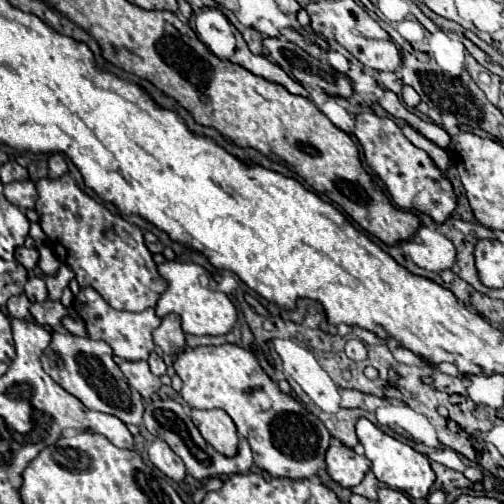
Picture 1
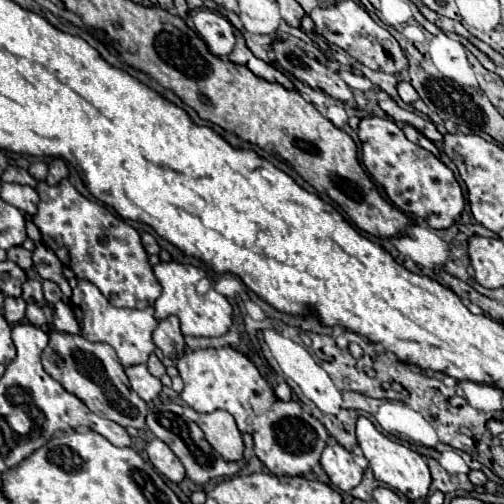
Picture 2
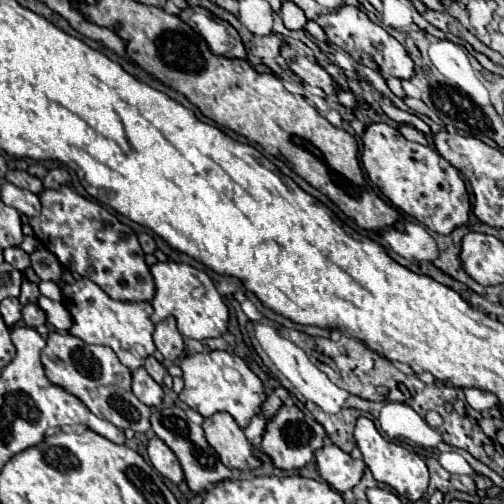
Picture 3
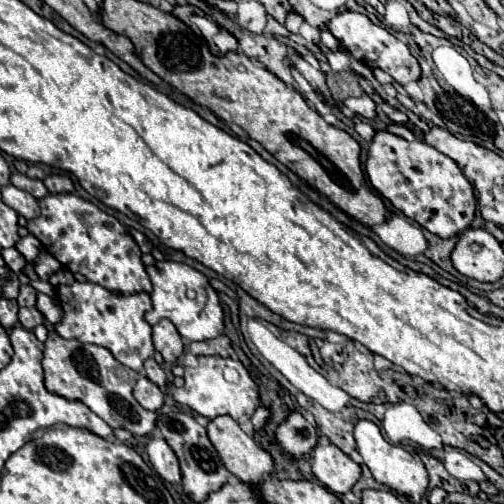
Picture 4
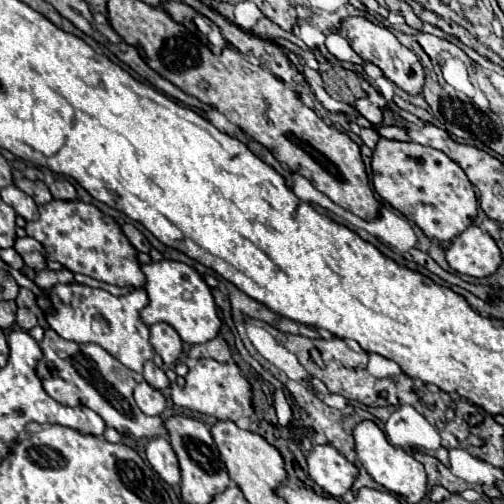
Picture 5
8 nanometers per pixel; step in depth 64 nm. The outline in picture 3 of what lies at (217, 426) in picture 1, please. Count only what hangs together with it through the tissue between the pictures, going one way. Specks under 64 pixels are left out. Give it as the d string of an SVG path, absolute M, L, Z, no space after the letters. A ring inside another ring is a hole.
M216 412L202 424L208 444L218 452L224 466L232 470L254 470L262 460L254 456L248 438L228 412Z

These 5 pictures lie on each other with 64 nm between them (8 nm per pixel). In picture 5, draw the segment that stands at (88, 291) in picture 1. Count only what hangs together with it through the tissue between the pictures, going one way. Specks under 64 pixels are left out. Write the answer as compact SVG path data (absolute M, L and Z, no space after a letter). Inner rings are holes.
M76 282L56 284L52 290L38 296L36 304L44 312L48 326L52 330L56 330L62 338L74 340L74 342L100 344L108 354L112 354L116 360L120 360L126 368L130 368L134 372L142 372L142 364L146 360L152 360L152 356L154 356L148 326L140 320L140 310L148 304L148 296L146 296L144 288L134 288L124 296L112 296L106 290L90 288L90 286L76 284ZM96 314L102 314L110 324L110 332L104 334L104 336L96 336L92 332L92 320L94 320ZM116 340L130 342L132 344L132 354L116 354Z

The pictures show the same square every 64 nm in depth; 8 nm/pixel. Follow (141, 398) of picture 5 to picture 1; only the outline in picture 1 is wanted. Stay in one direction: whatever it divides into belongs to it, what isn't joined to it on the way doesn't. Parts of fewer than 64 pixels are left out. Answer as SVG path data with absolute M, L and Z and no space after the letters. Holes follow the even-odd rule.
M114 358L114 362L124 372L128 384L134 390L138 390L142 394L142 398L150 398L152 394L156 394L160 390L162 382L158 376L152 376L148 362L128 362L128 360L120 360L120 358Z

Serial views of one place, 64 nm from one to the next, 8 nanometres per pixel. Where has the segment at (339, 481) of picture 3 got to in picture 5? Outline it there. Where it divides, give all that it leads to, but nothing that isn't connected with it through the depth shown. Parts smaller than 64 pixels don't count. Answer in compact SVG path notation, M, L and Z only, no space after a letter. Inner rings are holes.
M314 444L312 450L306 454L306 464L310 478L332 498L344 496L358 476L356 466L330 444Z

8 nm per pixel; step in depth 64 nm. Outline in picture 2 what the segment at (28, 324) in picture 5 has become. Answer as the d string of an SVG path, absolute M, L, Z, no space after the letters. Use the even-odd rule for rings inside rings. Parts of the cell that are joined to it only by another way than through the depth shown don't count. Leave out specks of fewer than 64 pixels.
M30 304L26 308L26 318L32 326L42 326L42 324L50 324L52 322L54 312L48 306L38 306L38 304Z

